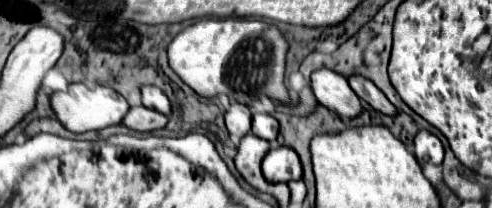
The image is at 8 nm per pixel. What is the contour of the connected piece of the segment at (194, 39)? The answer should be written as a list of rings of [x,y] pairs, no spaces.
[[[246,18],[200,20],[182,30],[168,46],[170,68],[198,96],[216,98],[218,94],[230,94],[230,98],[242,104],[250,104],[260,94],[290,104],[290,94],[284,86],[286,52],[288,42],[276,26]]]

